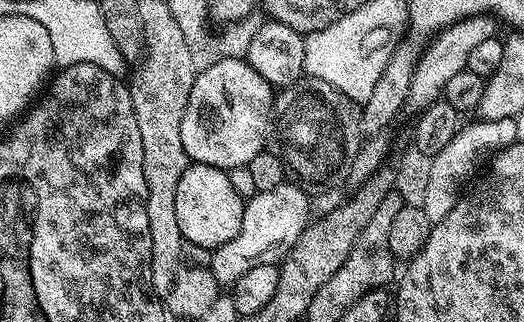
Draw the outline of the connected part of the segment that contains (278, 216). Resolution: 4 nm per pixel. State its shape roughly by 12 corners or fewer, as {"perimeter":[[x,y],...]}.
{"perimeter":[[286,181],[245,200],[240,233],[208,268],[232,285],[280,264],[311,221],[306,188]]}

